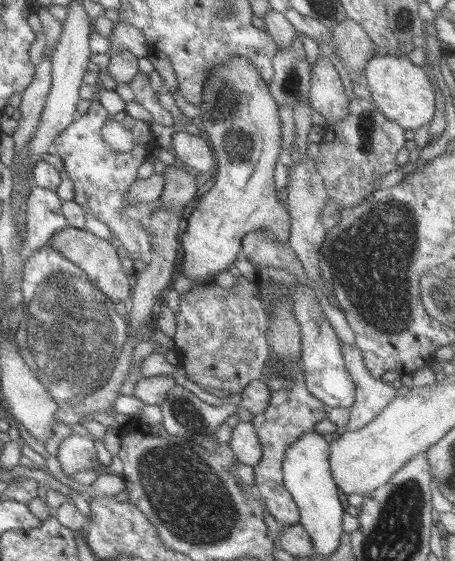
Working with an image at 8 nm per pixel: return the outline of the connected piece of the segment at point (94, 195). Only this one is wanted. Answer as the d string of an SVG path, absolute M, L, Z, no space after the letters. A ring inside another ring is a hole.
M94 100L88 110L82 116L76 116L75 120L62 130L53 142L53 152L62 159L64 171L73 184L72 200L78 205L86 203L90 214L107 226L111 236L120 242L119 247L126 250L128 256L135 260L136 256L150 251L148 236L141 222L124 217L122 212L127 207L124 194L128 192L130 184L137 179L137 168L146 159L148 143L153 142L149 124L151 123L129 118L123 111L110 116L98 101ZM107 118L115 120L132 134L132 148L128 152L112 152L108 144L100 138L100 127Z

